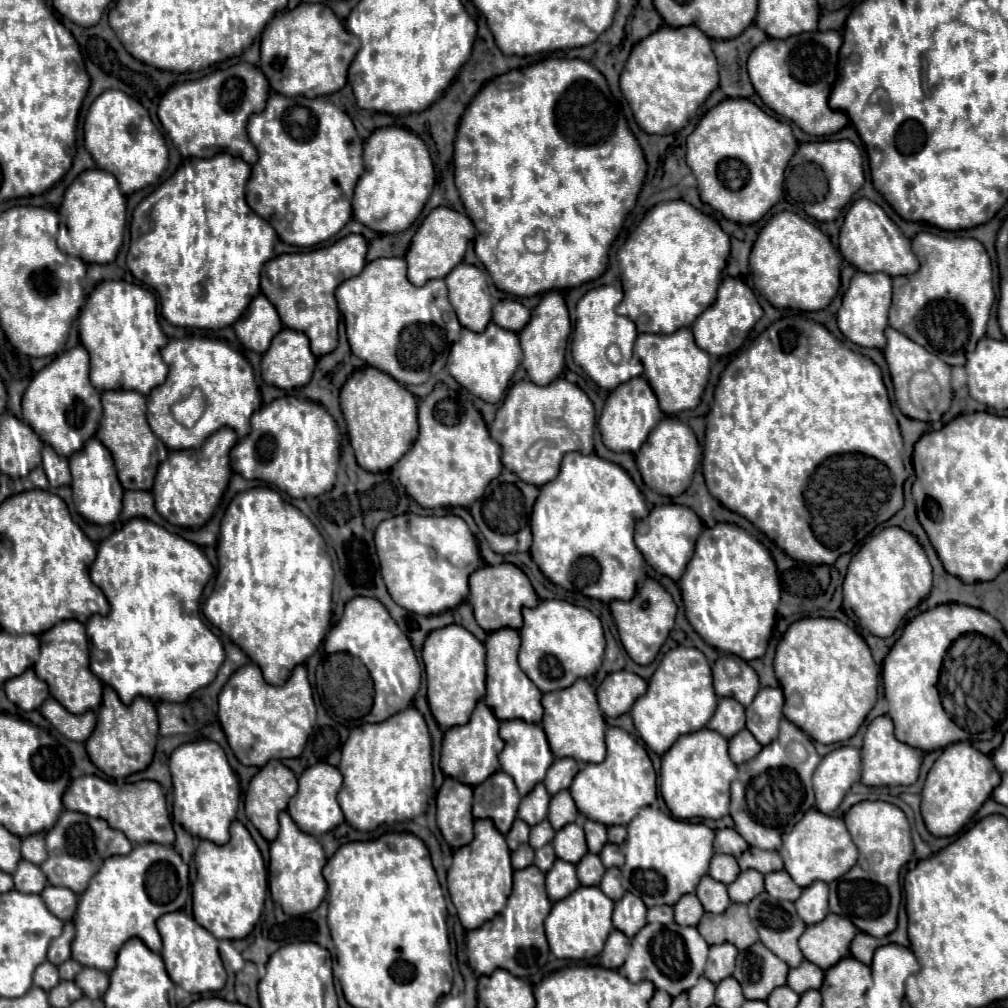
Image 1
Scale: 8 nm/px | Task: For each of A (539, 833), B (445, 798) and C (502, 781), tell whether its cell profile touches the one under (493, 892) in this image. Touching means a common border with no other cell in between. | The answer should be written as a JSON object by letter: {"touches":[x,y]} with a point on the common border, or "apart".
{"A":"apart","B":{"touches":[472,836]},"C":{"touches":[493,824]}}

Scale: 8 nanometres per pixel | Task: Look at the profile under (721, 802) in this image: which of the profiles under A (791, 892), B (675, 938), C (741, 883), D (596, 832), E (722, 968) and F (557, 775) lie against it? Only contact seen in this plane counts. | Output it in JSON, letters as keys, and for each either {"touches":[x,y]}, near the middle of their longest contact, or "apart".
{"A":"apart","B":"apart","C":"apart","D":"apart","E":"apart","F":"apart"}

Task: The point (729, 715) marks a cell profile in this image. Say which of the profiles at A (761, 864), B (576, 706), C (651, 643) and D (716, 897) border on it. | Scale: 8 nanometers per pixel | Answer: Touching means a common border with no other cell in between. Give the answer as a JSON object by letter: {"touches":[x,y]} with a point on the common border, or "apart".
{"A":"apart","B":"apart","C":"apart","D":"apart"}

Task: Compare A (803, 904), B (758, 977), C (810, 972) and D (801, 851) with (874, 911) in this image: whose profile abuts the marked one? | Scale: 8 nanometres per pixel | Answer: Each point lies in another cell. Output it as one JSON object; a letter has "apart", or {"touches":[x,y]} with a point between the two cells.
{"A":{"touches":[828,896]},"B":"apart","C":"apart","D":{"touches":[856,848]}}

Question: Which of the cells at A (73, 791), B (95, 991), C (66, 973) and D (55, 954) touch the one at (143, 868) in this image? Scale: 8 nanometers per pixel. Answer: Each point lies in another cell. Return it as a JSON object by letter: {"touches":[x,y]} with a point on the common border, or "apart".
{"A":{"touches":[154,842]},"B":{"touches":[97,968]},"C":{"touches":[77,961]},"D":{"touches":[73,938]}}

